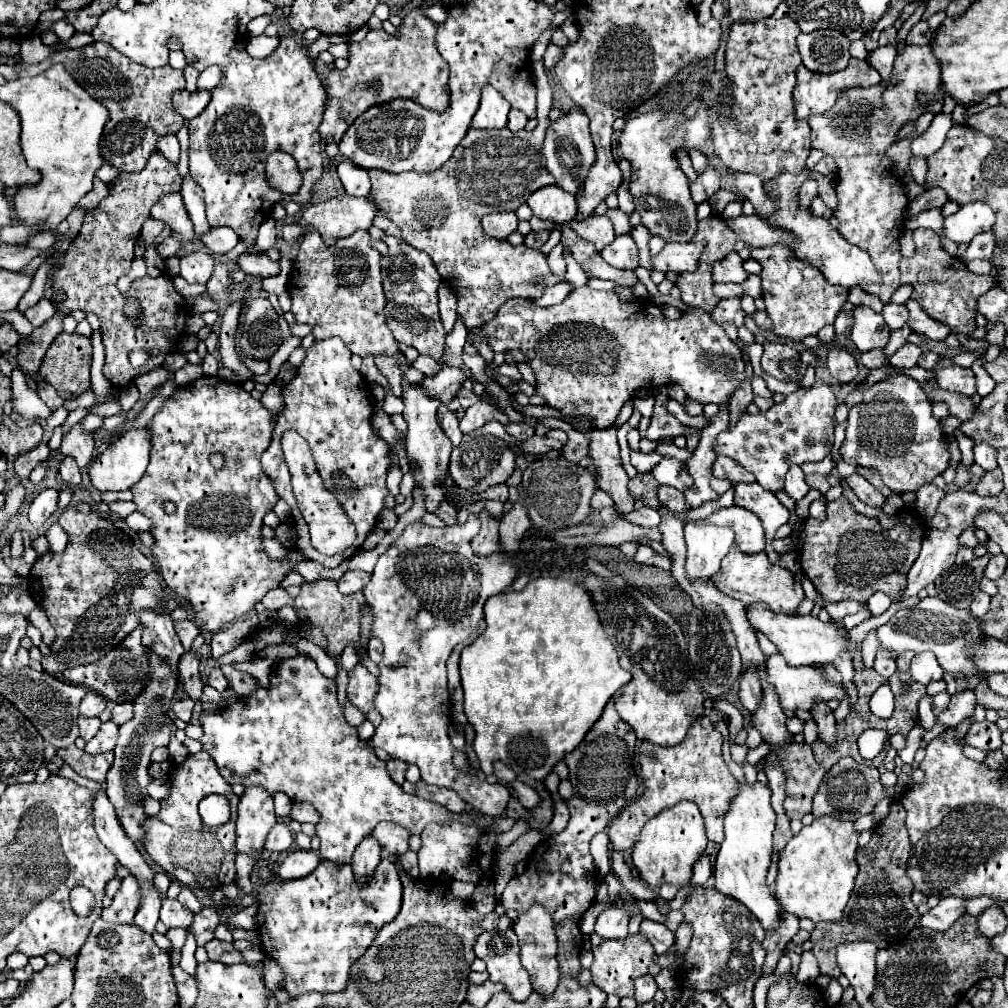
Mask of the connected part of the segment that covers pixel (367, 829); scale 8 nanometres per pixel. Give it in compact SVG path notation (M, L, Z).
M295 655L291 659L283 659L277 671L279 683L275 685L275 665L269 673L269 685L261 687L257 683L255 693L247 697L239 697L233 705L227 705L219 713L203 713L203 737L199 739L203 749L213 757L213 761L219 767L221 777L229 783L241 783L243 787L259 785L269 795L275 795L283 791L293 803L295 801L307 801L311 803L319 813L321 821L317 827L317 837L321 839L319 855L323 859L329 859L333 863L345 865L351 863L355 847L375 829L381 821L395 821L397 825L405 827L413 835L421 835L427 823L437 821L449 821L449 819L463 819L463 823L469 823L471 815L455 815L443 809L439 803L421 799L417 795L409 795L397 785L385 767L385 761L381 761L373 747L369 743L363 743L357 735L357 729L351 727L337 701L337 687L333 679L327 679L323 673L319 673L315 661L309 655Z

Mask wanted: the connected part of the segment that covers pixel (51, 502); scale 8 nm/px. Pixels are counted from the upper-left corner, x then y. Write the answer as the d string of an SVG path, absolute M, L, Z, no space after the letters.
M45 489L33 499L33 503L29 507L29 521L35 529L41 529L45 525L45 521L55 513L57 497L59 497L59 493L55 489Z

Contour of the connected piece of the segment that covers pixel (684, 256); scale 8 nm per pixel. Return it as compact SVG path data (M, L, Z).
M667 243L663 251L653 257L653 267L657 271L695 271L699 265L699 257L703 253L703 243Z

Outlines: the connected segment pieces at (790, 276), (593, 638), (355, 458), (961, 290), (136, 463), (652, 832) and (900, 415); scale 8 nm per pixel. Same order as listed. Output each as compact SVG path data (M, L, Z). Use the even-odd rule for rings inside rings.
M783 245L755 249L751 247L751 259L761 263L761 283L763 283L763 301L767 305L767 313L773 319L775 333L781 337L789 337L793 341L801 341L807 335L817 335L823 325L831 325L847 301L847 289L839 285L827 283L823 273L811 263L803 263L793 257L791 251Z
M539 577L533 579L525 585L525 589L521 591L503 591L493 595L491 599L487 599L485 603L485 621L487 621L487 629L475 639L473 645L465 647L461 653L461 661L459 661L459 671L461 671L461 685L463 685L463 693L465 693L465 717L469 721L469 725L475 729L475 739L473 739L473 751L479 757L481 763L481 771L485 775L493 773L493 763L501 761L505 763L509 769L513 769L519 777L531 777L537 781L543 781L553 767L567 755L571 753L587 735L587 731L593 727L593 723L601 717L607 701L623 687L631 681L631 673L623 671L619 665L619 657L617 651L613 647L613 643L607 639L599 617L595 615L591 597L587 595L587 591L583 591L583 587L579 587L577 583L565 581L565 579L555 579L555 577Z
M339 337L313 343L295 379L283 385L283 399L285 399L285 409L279 413L271 447L261 457L263 471L267 471L267 475L273 479L277 495L283 501L287 501L291 507L293 527L299 533L297 549L303 551L307 559L319 561L323 567L337 567L339 563L355 555L355 551L363 545L365 537L377 525L381 511L385 509L383 497L389 493L385 479L393 463L393 451L391 445L383 441L379 435L375 435L371 429L369 417L373 413L373 405L365 389L365 381L361 373L351 365L351 351L347 351L347 345ZM287 429L295 429L299 431L299 435L305 437L305 441L311 447L317 469L321 473L321 479L329 479L327 489L335 493L339 503L347 509L347 515L353 521L357 521L357 541L351 549L347 549L341 555L325 557L311 547L307 525L291 491L291 477L281 451L281 435Z
M917 229L913 231L913 241L915 241L915 255L913 257L903 257L901 259L901 283L909 283L913 287L913 295L911 299L915 299L933 319L941 321L943 325L947 325L951 331L967 335L977 328L975 317L977 315L977 301L980 296L985 294L993 287L993 277L991 275L977 275L971 273L967 269L967 265L957 259L951 257L943 247L941 247L941 239L933 229Z
M131 429L123 439L109 445L105 453L99 453L93 463L89 465L89 477L91 485L97 491L127 491L131 489L145 473L149 463L149 433L147 429Z
M677 803L675 807L655 815L641 831L639 843L633 847L633 865L639 877L649 887L661 887L665 883L683 887L691 881L693 865L707 847L705 823L695 803Z
M895 375L869 387L863 401L849 411L847 423L847 437L839 449L843 461L879 471L893 491L917 491L949 467L941 423L931 417L931 403L911 377Z

